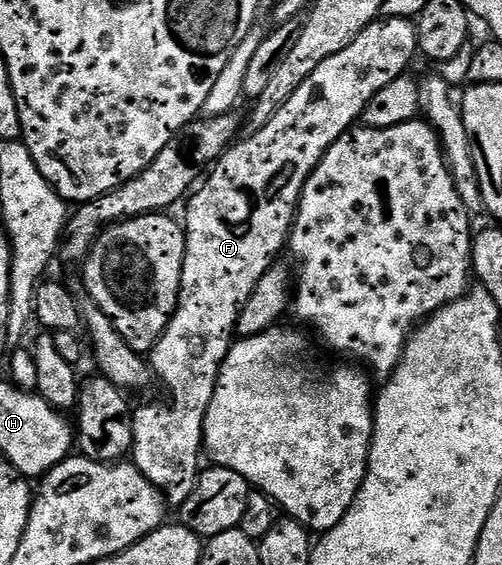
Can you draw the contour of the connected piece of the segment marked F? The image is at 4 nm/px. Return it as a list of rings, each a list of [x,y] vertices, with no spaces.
[[[384,16],[374,21],[362,30],[362,34],[358,34],[358,38],[354,38],[350,46],[346,46],[346,50],[326,58],[326,62],[322,62],[322,66],[318,66],[314,74],[310,74],[310,78],[294,90],[282,110],[278,110],[278,114],[274,114],[262,130],[247,135],[246,140],[233,143],[207,173],[208,181],[191,193],[182,219],[186,254],[176,313],[150,353],[155,379],[164,383],[169,400],[144,404],[132,413],[131,463],[146,474],[154,487],[160,489],[160,495],[169,505],[182,505],[190,494],[194,494],[196,480],[202,471],[200,456],[202,460],[204,419],[214,398],[220,364],[232,349],[236,323],[250,294],[254,294],[254,286],[258,286],[258,282],[262,282],[262,274],[277,263],[279,256],[276,255],[285,251],[308,175],[315,170],[318,162],[322,162],[333,142],[363,117],[370,98],[399,76],[405,75],[409,71],[408,63],[417,56],[416,25],[412,20]]]

